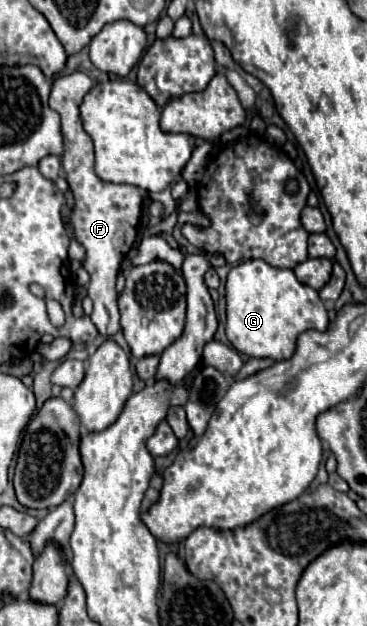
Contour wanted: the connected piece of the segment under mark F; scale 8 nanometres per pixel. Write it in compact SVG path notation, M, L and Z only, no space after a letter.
M71 73L63 75L53 81L49 107L55 109L61 115L61 129L65 137L65 155L63 155L63 169L69 181L69 187L75 195L75 205L71 211L71 223L75 227L77 241L83 245L87 257L85 257L85 271L89 273L89 297L93 301L93 313L91 321L99 329L99 333L111 337L115 335L119 325L119 307L117 307L117 295L115 295L115 279L119 273L119 265L123 257L129 253L137 239L137 223L141 217L143 207L143 191L139 187L131 185L113 185L105 183L95 175L93 169L93 141L85 133L81 125L79 105L83 101L83 95L91 91L93 81L85 73Z

